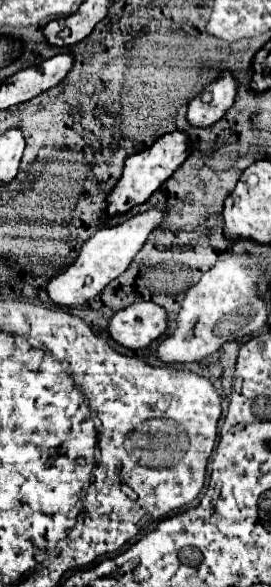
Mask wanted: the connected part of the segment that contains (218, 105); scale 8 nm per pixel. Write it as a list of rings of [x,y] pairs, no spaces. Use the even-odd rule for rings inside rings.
[[[223,71],[213,85],[207,85],[203,93],[189,103],[187,109],[189,123],[197,127],[209,127],[215,121],[219,121],[225,115],[225,111],[233,105],[237,85],[239,85],[237,75]]]

